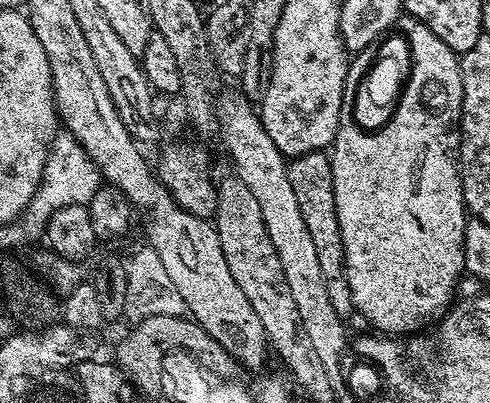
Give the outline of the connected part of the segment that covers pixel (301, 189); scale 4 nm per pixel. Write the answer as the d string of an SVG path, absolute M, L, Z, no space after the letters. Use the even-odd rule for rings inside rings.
M325 152L302 154L294 157L286 165L285 175L295 192L301 216L305 220L307 232L315 247L319 264L323 267L328 298L332 304L333 312L341 318L347 318L347 315L354 313L355 307L349 283L343 277L342 266L345 262L345 253L343 252L341 229L338 224L338 212L335 208L333 175L329 173L329 159L330 155Z

